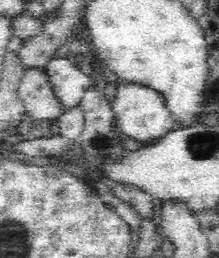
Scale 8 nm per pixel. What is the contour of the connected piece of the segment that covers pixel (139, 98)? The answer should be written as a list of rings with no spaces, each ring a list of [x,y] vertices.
[[[121,82],[111,103],[115,131],[122,132],[131,140],[146,142],[164,136],[176,126],[170,111],[165,108],[162,96],[152,88],[135,83]]]

